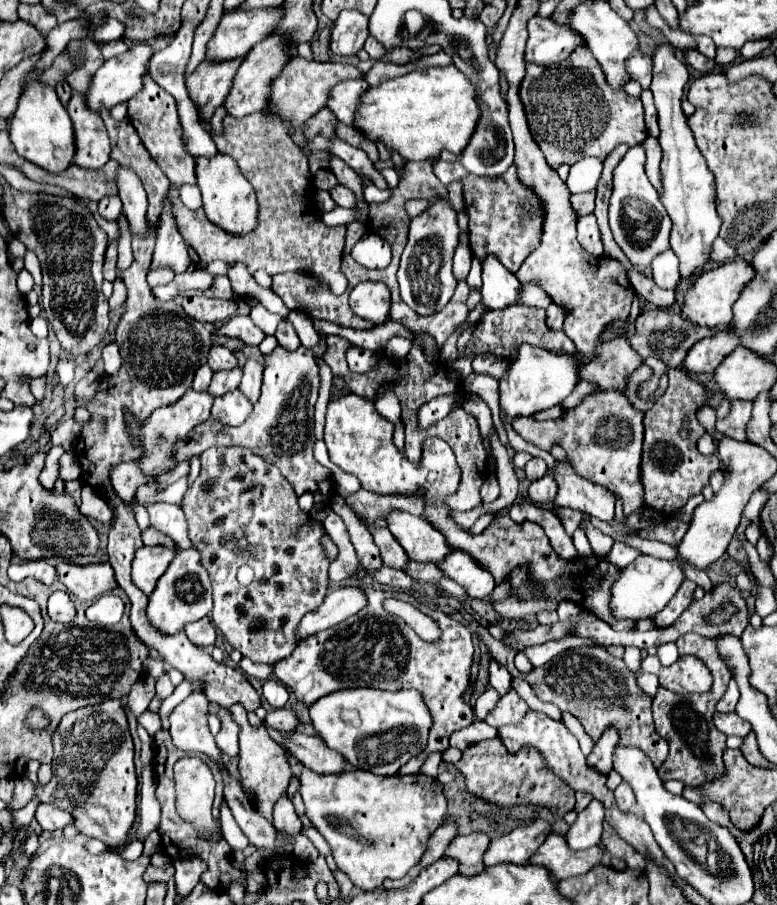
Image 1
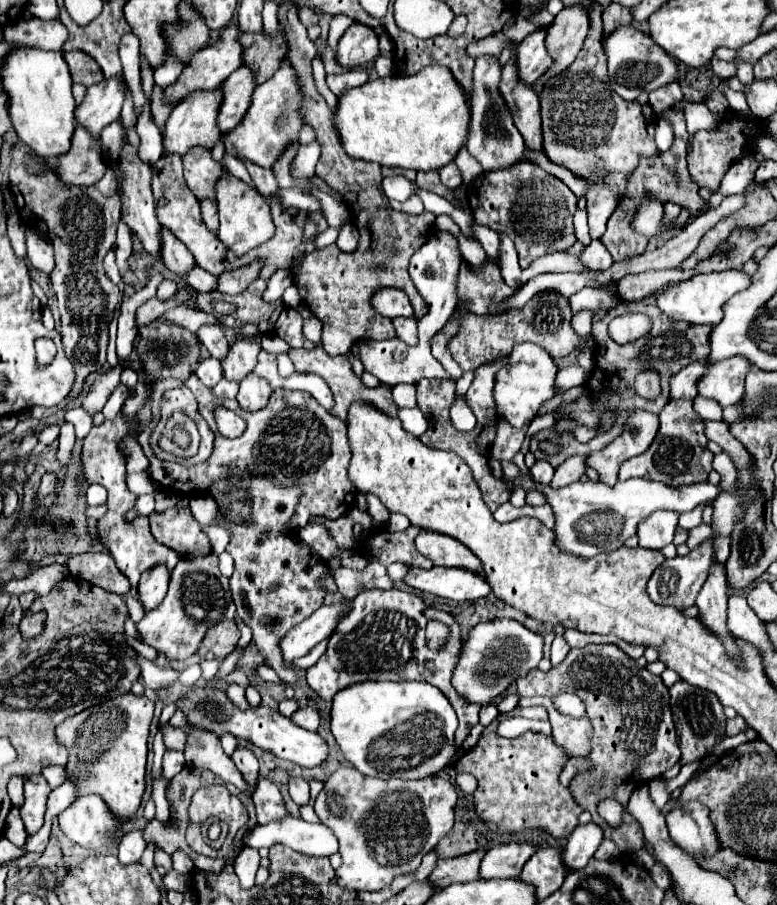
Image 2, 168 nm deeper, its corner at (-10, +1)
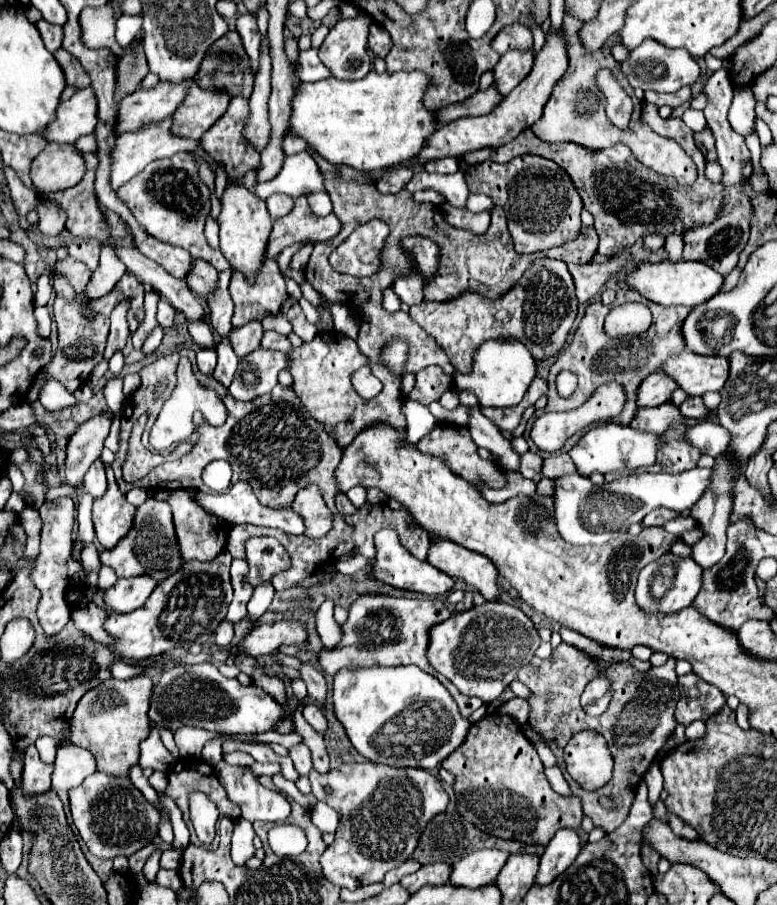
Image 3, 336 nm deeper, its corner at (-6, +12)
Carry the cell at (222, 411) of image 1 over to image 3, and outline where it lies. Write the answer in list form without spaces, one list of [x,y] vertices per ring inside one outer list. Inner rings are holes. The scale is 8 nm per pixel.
[[[258,348],[248,356],[240,358],[238,372],[234,374],[232,384],[228,386],[230,396],[236,400],[254,400],[262,394],[268,394],[278,384],[278,372],[290,366],[290,354],[278,350]]]

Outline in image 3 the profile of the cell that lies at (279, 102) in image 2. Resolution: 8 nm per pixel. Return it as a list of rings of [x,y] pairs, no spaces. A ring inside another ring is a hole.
[[[236,96],[234,100],[230,100],[230,106],[224,112],[224,116],[200,140],[202,150],[208,152],[208,156],[216,162],[216,166],[222,166],[226,170],[226,174],[232,182],[240,180],[248,170],[254,170],[258,166],[258,160],[260,160],[260,154],[250,144],[244,142],[242,128],[246,124],[246,118],[248,118],[248,98]]]

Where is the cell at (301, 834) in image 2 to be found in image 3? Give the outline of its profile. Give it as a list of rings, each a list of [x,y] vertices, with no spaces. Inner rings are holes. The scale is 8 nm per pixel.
[[[318,802],[312,810],[312,822],[322,830],[322,832],[334,832],[338,826],[338,814],[324,802]]]

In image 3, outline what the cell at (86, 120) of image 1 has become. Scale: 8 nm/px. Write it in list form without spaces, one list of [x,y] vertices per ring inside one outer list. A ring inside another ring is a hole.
[[[46,144],[46,148],[32,160],[30,178],[40,194],[62,192],[76,186],[84,176],[84,158],[76,154],[74,146]]]

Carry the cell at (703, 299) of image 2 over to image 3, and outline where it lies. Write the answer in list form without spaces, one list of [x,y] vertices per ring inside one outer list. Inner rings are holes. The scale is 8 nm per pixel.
[[[658,260],[658,262],[638,262],[632,272],[626,274],[626,284],[628,288],[636,290],[644,298],[662,304],[662,306],[672,306],[672,304],[682,304],[682,306],[698,306],[710,300],[710,296],[720,292],[720,286],[724,282],[724,276],[714,272],[708,264],[702,262],[670,262],[670,260]]]

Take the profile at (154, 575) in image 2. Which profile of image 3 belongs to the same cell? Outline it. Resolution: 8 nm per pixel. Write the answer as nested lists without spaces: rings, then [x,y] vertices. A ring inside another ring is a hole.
[[[138,576],[138,578],[120,578],[112,588],[104,592],[104,612],[106,614],[126,614],[134,612],[140,608],[146,598],[152,594],[156,588],[156,582],[148,576]]]

